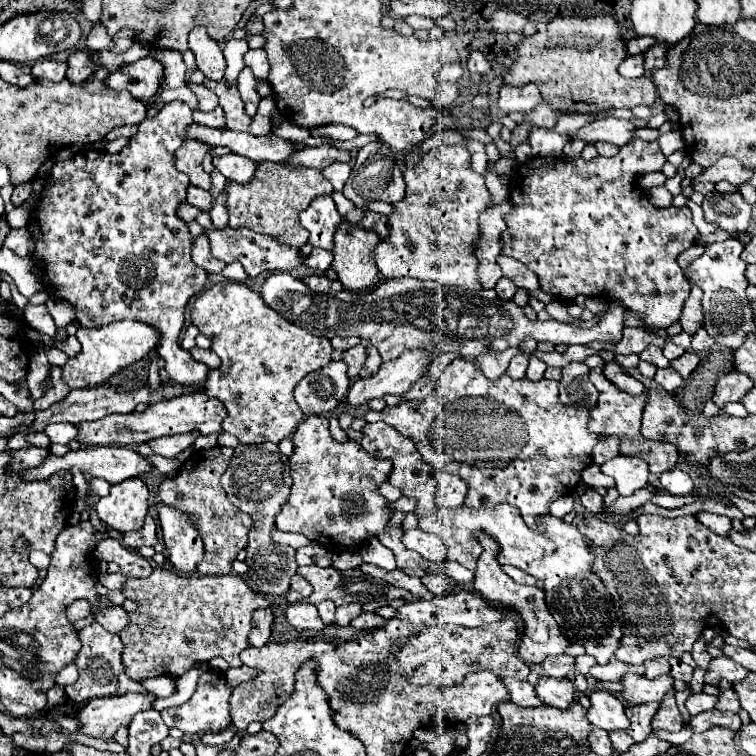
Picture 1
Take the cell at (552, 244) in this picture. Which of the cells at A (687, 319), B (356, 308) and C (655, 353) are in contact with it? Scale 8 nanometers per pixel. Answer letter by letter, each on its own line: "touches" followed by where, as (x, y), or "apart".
A: touches (683, 306)
B: touches (619, 300)
C: apart

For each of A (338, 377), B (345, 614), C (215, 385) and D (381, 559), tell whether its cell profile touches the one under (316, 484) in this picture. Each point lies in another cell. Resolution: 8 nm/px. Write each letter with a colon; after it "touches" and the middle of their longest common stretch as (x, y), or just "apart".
A: touches (317, 414)
B: apart
C: touches (297, 426)
D: touches (381, 544)

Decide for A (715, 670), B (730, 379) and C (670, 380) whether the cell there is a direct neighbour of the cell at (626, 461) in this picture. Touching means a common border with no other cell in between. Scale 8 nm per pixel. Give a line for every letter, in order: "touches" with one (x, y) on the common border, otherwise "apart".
A: apart
B: apart
C: apart

